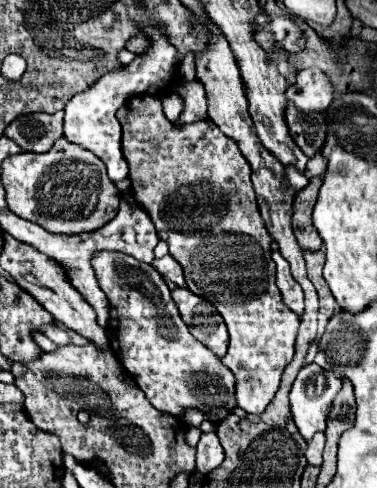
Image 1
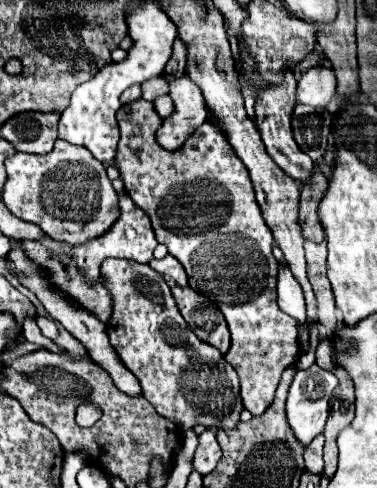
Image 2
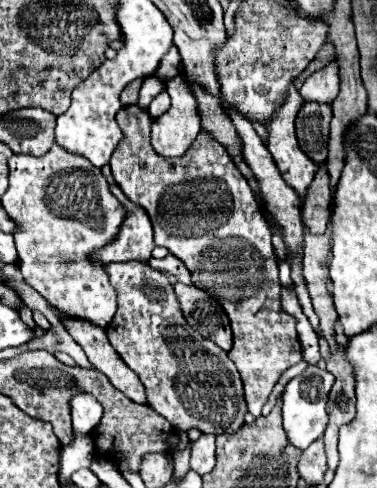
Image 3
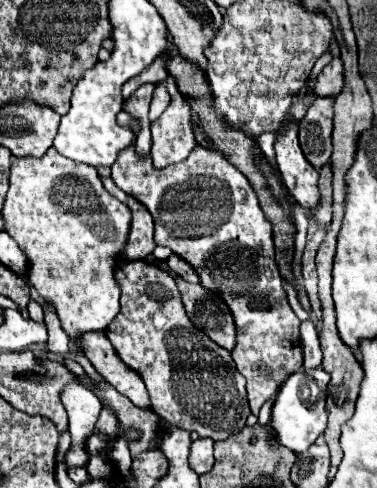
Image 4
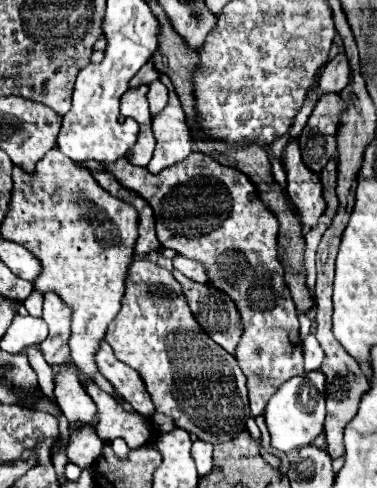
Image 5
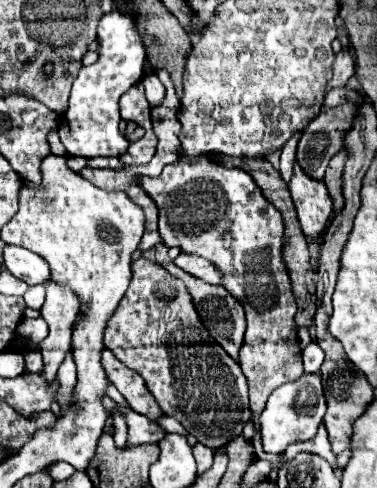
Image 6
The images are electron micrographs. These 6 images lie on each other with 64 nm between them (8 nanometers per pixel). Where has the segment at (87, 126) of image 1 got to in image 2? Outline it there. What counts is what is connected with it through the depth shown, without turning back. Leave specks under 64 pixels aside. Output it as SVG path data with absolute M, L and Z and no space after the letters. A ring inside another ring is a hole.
M142 4L142 8L134 8L126 14L128 20L128 34L134 40L134 46L128 50L128 58L124 62L112 62L104 66L92 80L80 84L72 92L70 106L62 112L60 116L60 138L84 146L108 164L108 168L116 166L116 146L120 140L120 130L116 122L116 112L120 108L120 94L134 86L134 84L144 84L150 78L158 78L164 74L166 62L168 62L168 48L172 46L172 28L176 28L158 6L154 4Z

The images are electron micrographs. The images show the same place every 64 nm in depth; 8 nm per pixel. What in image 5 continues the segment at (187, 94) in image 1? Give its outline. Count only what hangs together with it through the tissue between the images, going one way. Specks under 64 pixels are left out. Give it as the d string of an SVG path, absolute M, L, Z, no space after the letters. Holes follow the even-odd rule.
M162 74L160 82L168 88L170 100L168 100L168 106L152 118L156 148L152 156L154 162L148 164L148 170L164 170L166 166L182 162L192 152L192 146L194 146L190 128L186 122L186 114L182 110L182 104L178 100L178 94L174 92L170 78Z

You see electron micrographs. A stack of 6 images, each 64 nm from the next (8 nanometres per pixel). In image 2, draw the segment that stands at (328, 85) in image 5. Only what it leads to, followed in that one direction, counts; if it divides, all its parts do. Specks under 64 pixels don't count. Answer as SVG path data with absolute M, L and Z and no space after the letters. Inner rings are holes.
M316 66L302 74L296 86L298 104L326 108L336 94L336 76L328 66Z

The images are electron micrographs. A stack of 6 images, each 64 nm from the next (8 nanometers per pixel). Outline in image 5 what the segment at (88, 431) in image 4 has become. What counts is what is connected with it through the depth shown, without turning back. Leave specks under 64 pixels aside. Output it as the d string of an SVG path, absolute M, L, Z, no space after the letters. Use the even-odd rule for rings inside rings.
M60 368L54 376L54 396L72 428L90 424L96 416L96 402L82 388L72 368Z

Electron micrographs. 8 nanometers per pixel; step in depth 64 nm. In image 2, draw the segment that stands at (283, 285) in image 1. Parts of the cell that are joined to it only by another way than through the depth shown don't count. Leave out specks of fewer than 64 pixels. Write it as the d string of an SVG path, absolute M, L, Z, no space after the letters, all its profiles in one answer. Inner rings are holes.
M288 264L278 266L278 302L280 302L280 308L292 318L296 318L300 324L306 320L302 288L292 276Z

